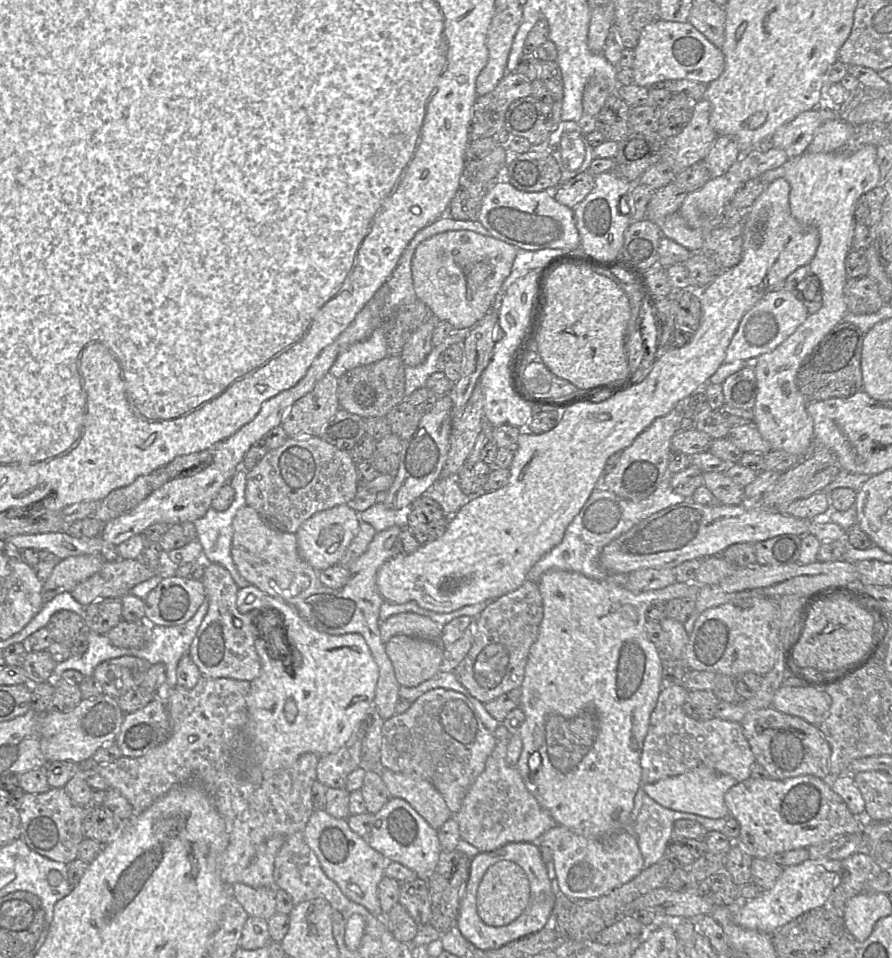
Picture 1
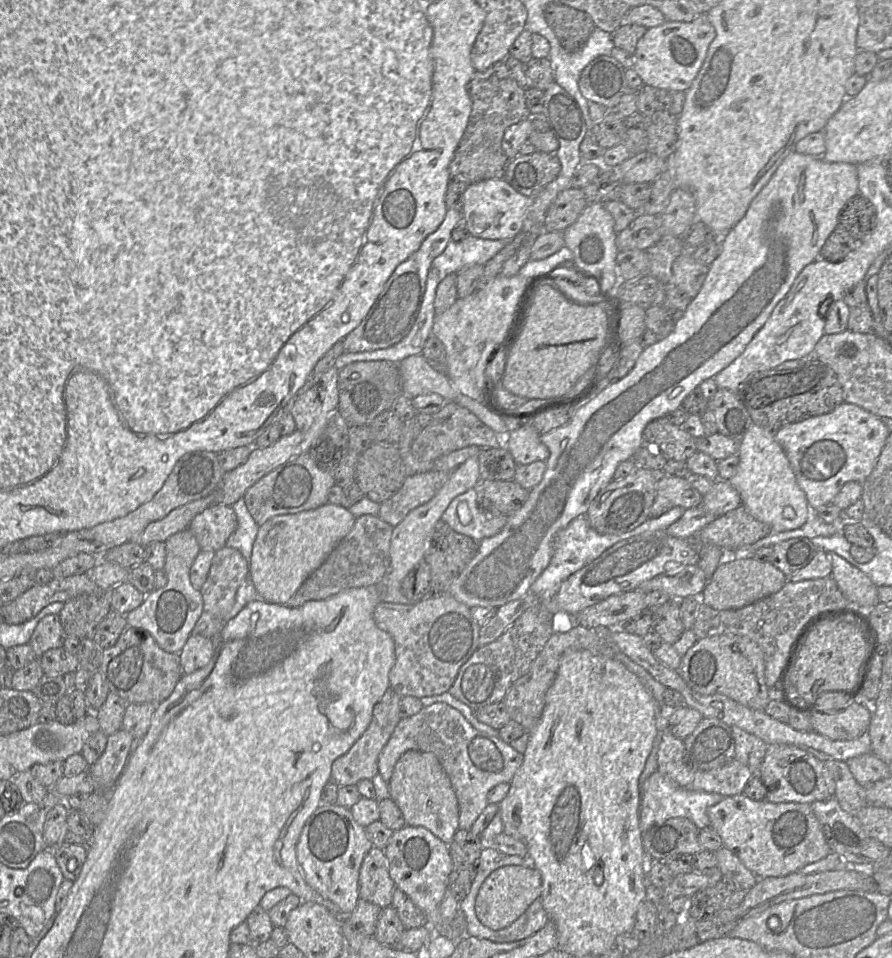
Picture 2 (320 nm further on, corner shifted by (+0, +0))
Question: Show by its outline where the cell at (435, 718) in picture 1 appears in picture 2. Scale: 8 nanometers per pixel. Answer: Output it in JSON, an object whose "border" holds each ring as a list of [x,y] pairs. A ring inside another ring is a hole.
{"border":[[[445,703],[424,706],[417,714],[401,718],[378,757],[378,771],[388,783],[395,764],[408,750],[433,753],[447,773],[459,806],[459,828],[471,826],[488,805],[488,792],[500,783],[510,783],[523,762],[523,754],[498,737],[474,728],[455,708]]]}

